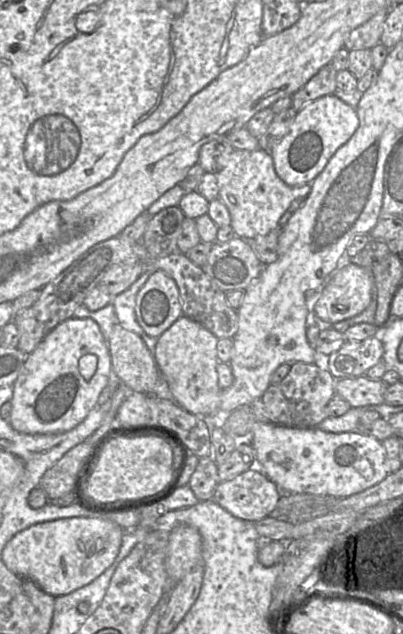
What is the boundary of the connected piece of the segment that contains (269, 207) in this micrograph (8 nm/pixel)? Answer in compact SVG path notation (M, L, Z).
M260 148L254 151L234 149L216 177L218 199L229 210L230 225L237 237L247 241L270 234L291 203L295 199L306 198L310 193L310 185L291 187L284 183L275 172L271 154Z

